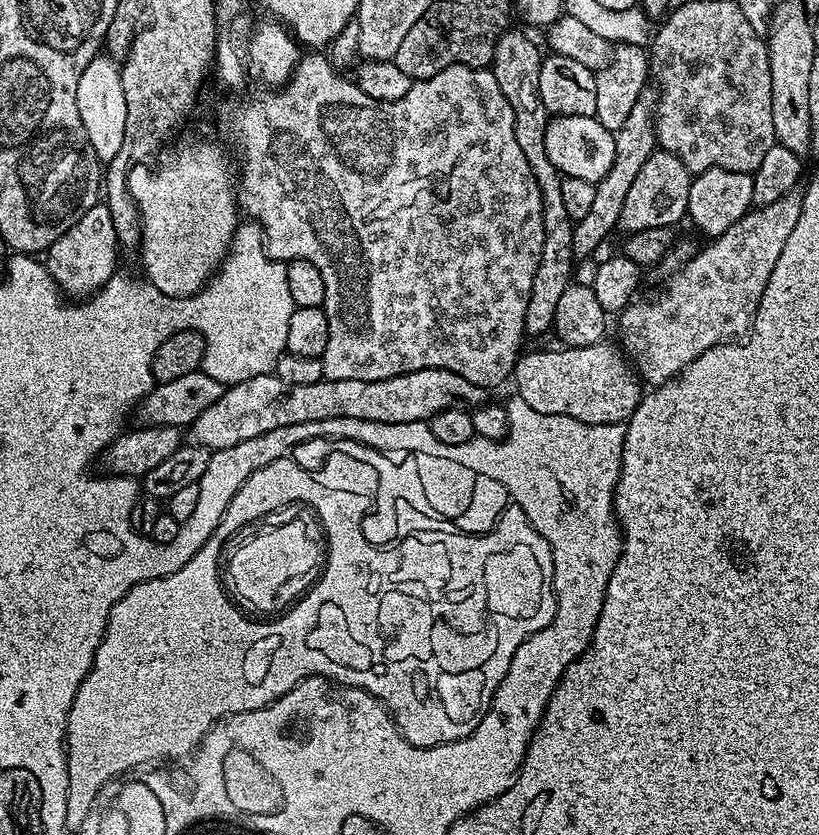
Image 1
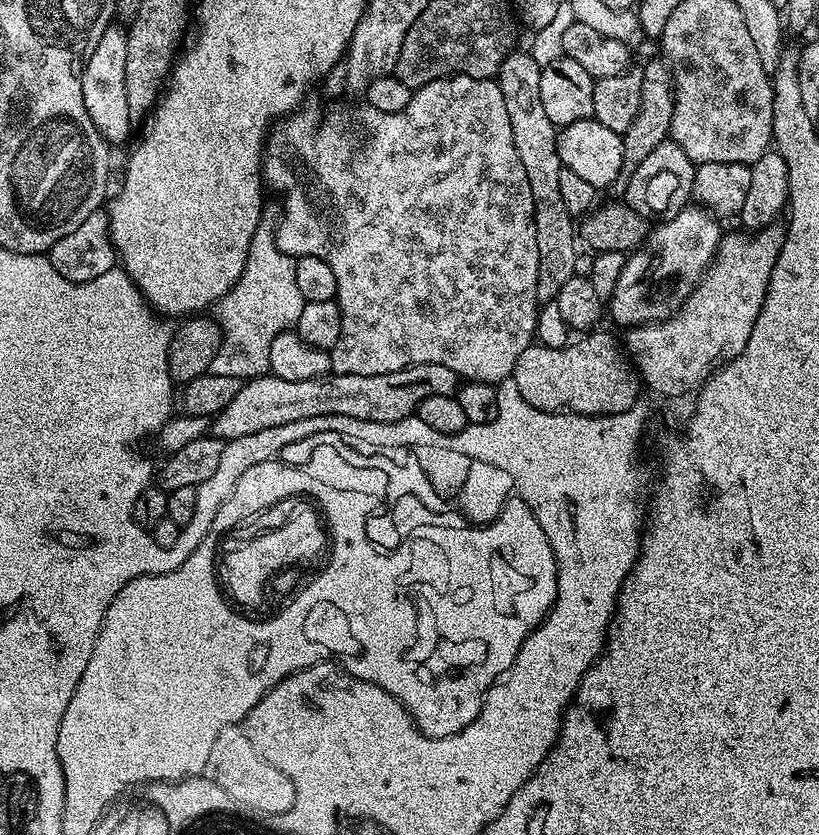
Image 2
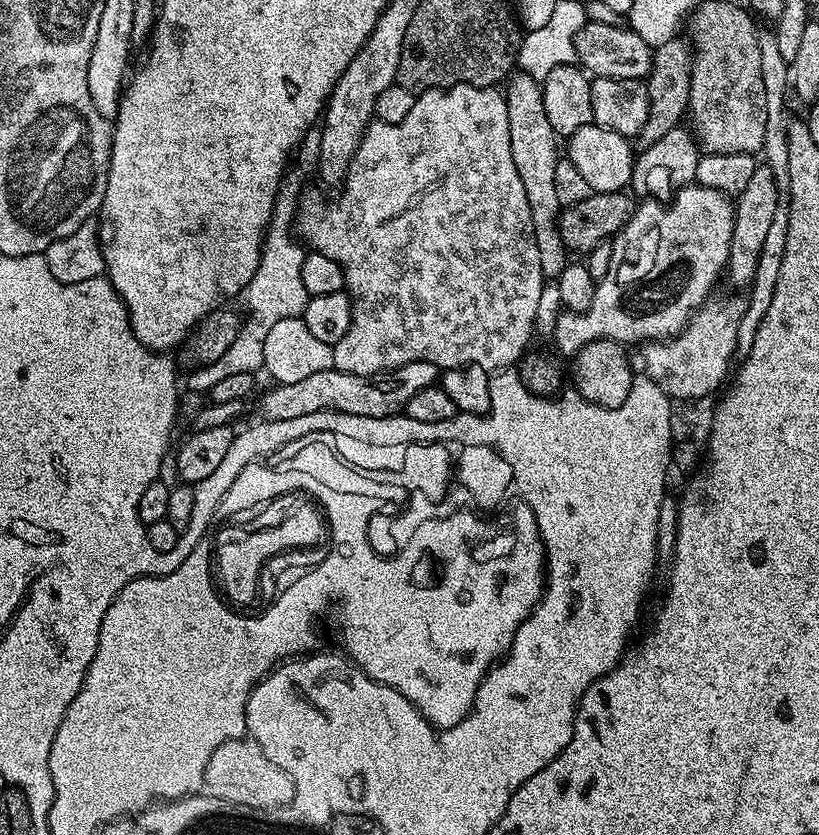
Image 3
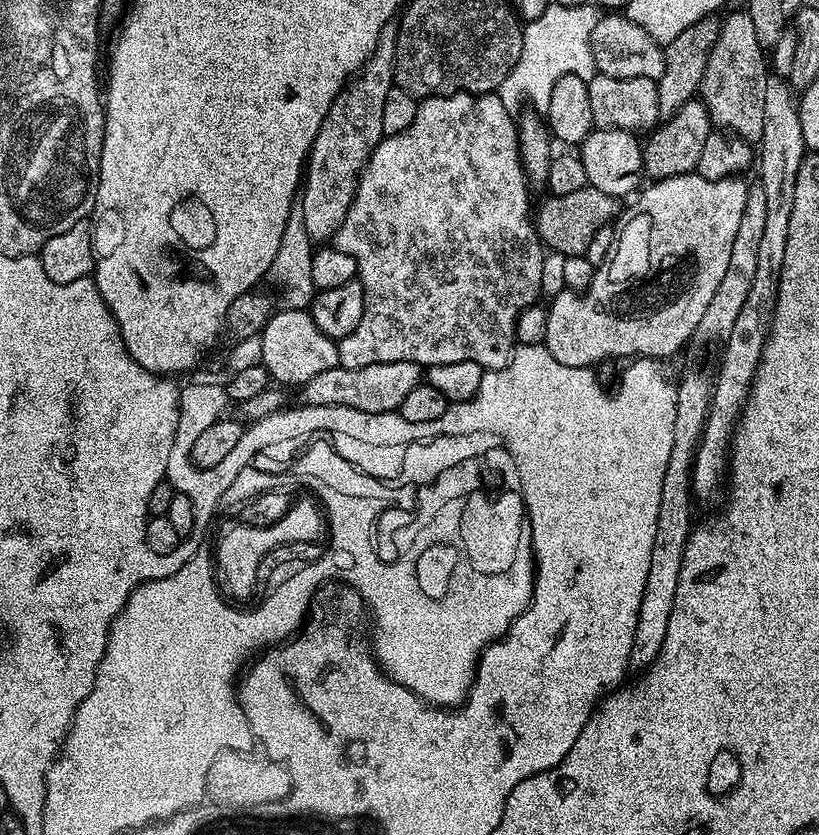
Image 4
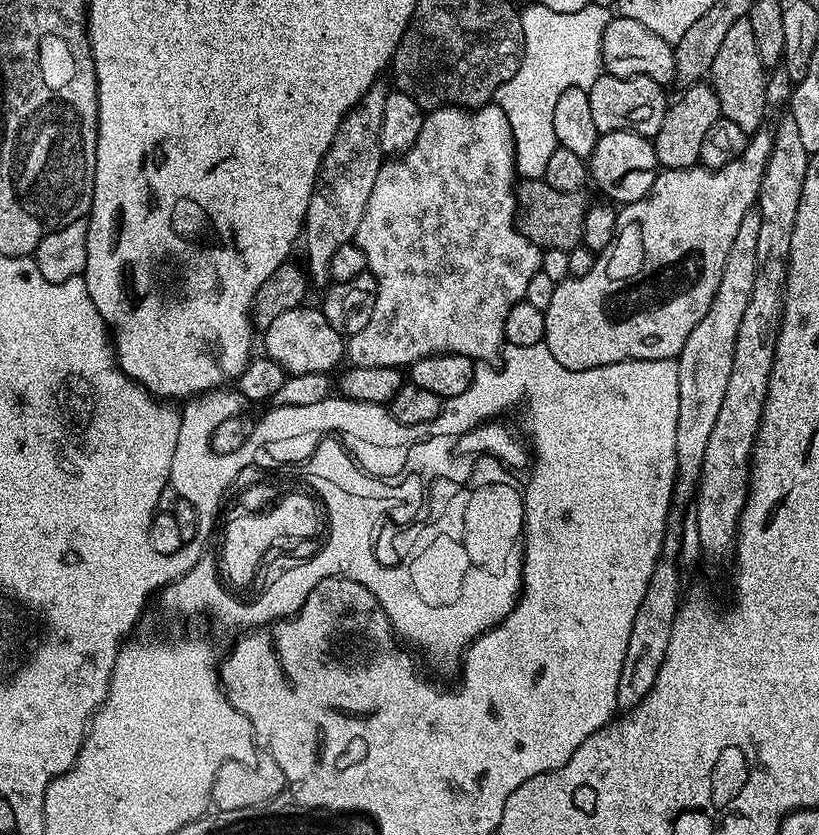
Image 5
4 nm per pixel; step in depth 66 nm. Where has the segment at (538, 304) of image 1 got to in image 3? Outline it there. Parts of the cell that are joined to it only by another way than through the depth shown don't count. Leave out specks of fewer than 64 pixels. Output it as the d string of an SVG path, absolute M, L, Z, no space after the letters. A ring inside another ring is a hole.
M517 71L507 81L503 93L506 118L510 118L510 154L514 154L514 166L518 166L518 178L522 178L522 186L526 189L526 202L530 202L530 218L534 222L534 238L538 242L538 258L542 258L545 279L555 280L570 262L568 247L562 242L560 233L562 209L554 186L554 169L562 158L561 153L556 153L558 137L554 126L550 126L550 118L546 118L541 81L528 72Z

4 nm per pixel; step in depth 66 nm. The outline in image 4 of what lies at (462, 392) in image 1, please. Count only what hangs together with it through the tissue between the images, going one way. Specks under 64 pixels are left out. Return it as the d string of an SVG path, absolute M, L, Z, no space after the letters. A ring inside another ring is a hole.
M382 362L361 368L335 368L310 378L299 389L300 400L310 406L350 406L350 410L366 410L366 414L382 414L400 409L406 394L421 383L421 365L414 362Z

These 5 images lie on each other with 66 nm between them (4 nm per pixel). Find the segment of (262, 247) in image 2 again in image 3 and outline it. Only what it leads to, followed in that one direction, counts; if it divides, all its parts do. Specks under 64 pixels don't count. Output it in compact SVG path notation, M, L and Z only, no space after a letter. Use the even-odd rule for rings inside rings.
M312 130L304 137L295 153L294 163L287 169L284 181L280 184L274 200L272 220L268 224L268 231L264 233L264 248L260 252L260 265L254 278L250 278L250 282L242 293L246 319L241 325L238 338L234 338L234 346L230 346L230 350L226 350L222 358L218 358L213 364L201 366L191 373L194 387L208 390L230 374L259 373L264 367L264 343L266 334L270 334L270 326L274 326L274 322L282 322L282 318L303 317L310 299L306 290L306 282L302 282L302 262L306 255L306 248L294 235L293 228L296 223L296 212L300 208L302 195L300 187L311 172L313 175L319 163L320 134L319 131Z

